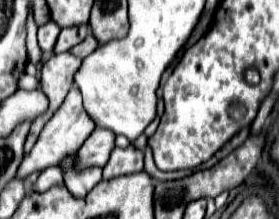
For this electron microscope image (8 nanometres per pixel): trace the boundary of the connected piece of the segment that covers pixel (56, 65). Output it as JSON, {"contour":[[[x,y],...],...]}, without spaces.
{"contour":[[[72,53],[52,55],[48,61],[42,63],[40,91],[48,97],[48,109],[32,121],[30,133],[28,133],[26,143],[24,143],[26,153],[32,149],[32,145],[36,143],[38,133],[42,131],[42,127],[48,123],[48,119],[54,115],[54,111],[60,107],[60,103],[68,95],[68,91],[74,83],[74,73],[80,69],[80,65],[82,65],[82,61],[78,57],[74,57]]]}

